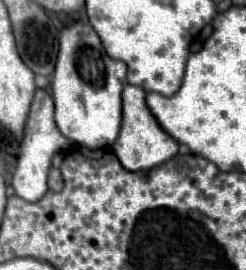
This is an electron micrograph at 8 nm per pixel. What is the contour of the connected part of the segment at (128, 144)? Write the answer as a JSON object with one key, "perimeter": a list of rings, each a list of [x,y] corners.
{"perimeter":[[[127,84],[123,90],[123,124],[119,138],[111,146],[113,154],[121,162],[121,166],[129,172],[139,172],[139,170],[151,170],[173,158],[179,150],[179,144],[173,136],[169,136],[155,120],[155,116],[149,112],[145,104],[145,90],[139,86]]]}

